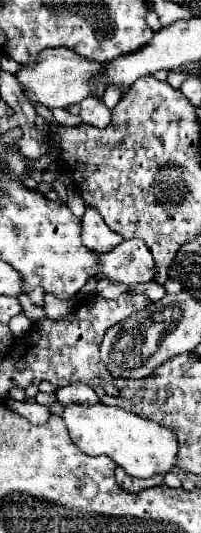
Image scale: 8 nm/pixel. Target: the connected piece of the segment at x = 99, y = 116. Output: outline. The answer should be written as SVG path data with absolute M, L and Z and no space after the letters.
M86 97L80 103L80 117L82 123L104 129L110 123L110 109L96 97Z

